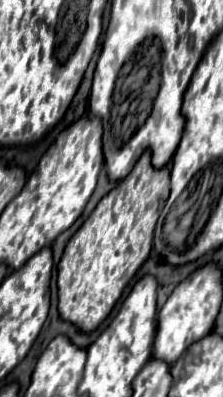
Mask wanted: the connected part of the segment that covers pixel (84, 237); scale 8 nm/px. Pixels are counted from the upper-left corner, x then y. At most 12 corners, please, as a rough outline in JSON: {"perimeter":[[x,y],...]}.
{"perimeter":[[145,150],[71,236],[59,314],[95,330],[147,260],[169,168]]}

